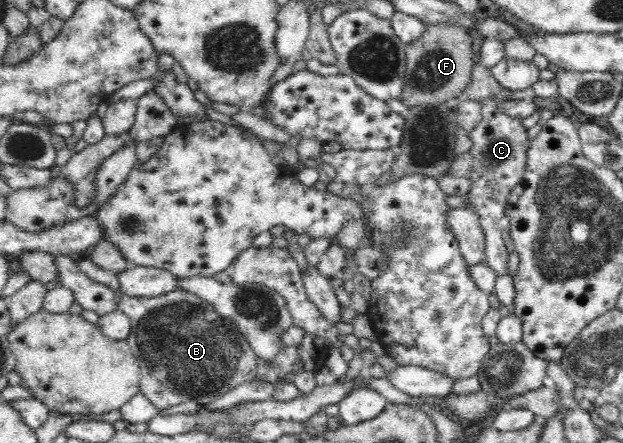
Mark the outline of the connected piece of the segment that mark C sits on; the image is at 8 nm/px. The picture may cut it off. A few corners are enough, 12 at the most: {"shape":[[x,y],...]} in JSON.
{"shape":[[482,103],[470,146],[449,165],[471,180],[466,207],[485,236],[485,263],[511,275],[505,205],[528,163],[527,129]]}

